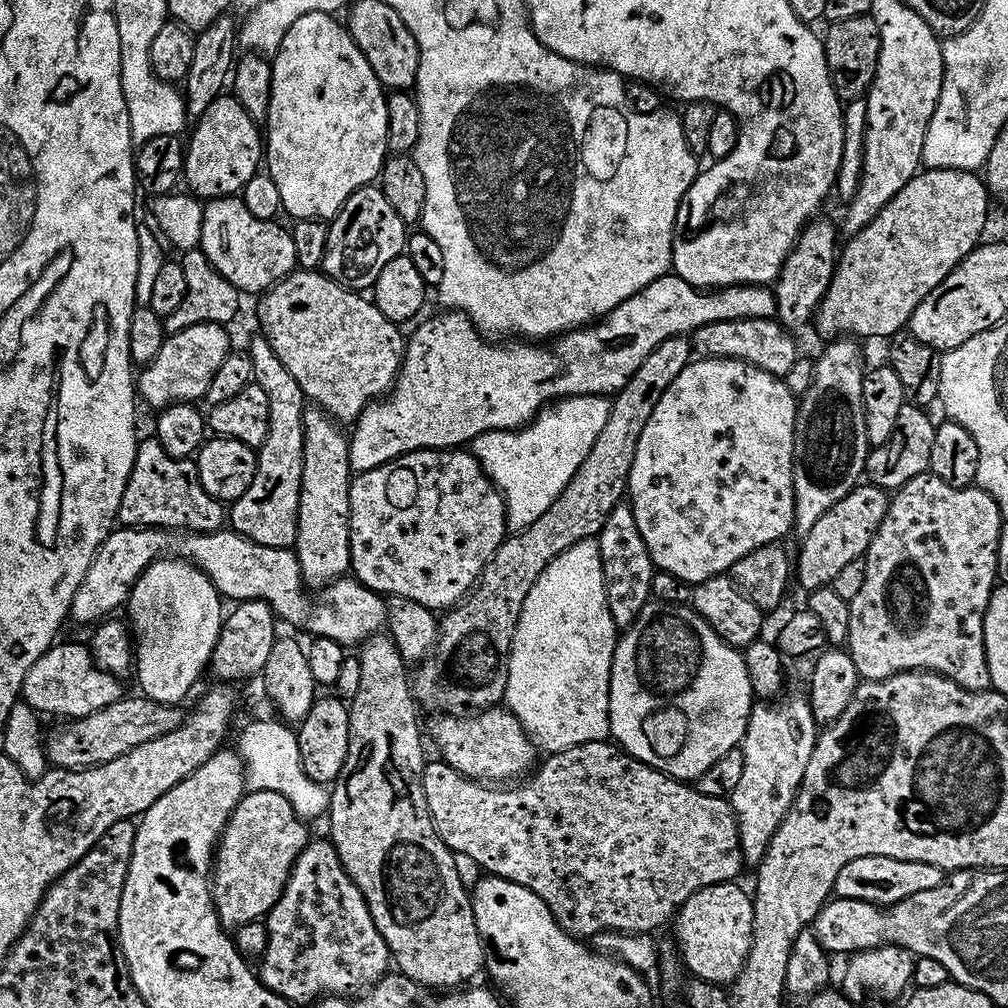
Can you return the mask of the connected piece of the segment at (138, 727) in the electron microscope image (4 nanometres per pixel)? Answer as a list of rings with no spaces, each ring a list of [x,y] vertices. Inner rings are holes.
[[[142,696],[123,698],[89,717],[57,721],[46,738],[46,752],[41,742],[32,734],[11,723],[4,732],[2,750],[24,776],[36,782],[47,772],[46,754],[50,764],[57,769],[78,772],[104,765],[116,758],[128,755],[134,748],[154,739],[166,737],[179,730],[186,720],[185,712],[179,707],[162,706],[149,702]]]

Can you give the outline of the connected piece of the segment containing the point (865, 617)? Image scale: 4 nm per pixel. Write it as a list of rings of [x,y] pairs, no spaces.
[[[921,478],[911,480],[910,482],[910,485],[912,485],[912,496],[940,496],[940,500],[932,500],[932,504],[928,504],[928,508],[931,508],[928,516],[932,516],[932,520],[917,519],[916,524],[912,524],[912,532],[908,532],[908,552],[912,552],[914,567],[898,568],[898,574],[894,574],[888,590],[866,590],[863,588],[856,597],[851,599],[851,628],[848,630],[848,641],[846,644],[853,659],[859,665],[859,671],[868,678],[884,678],[889,673],[908,672],[912,669],[924,667],[929,672],[936,672],[939,675],[952,678],[965,690],[971,690],[974,693],[989,691],[992,688],[992,679],[988,673],[988,659],[986,658],[985,618],[998,587],[996,575],[1000,572],[1000,535],[1004,532],[1005,517],[1002,515],[998,502],[994,497],[979,486],[951,488],[944,480],[928,479]]]

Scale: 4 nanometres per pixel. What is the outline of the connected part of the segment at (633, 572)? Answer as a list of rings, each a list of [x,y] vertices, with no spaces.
[[[619,506],[607,514],[604,526],[598,532],[598,547],[604,563],[604,579],[610,585],[611,599],[615,603],[617,600],[620,604],[636,605],[647,601],[648,591],[652,588],[652,575],[657,575],[658,569],[652,563],[650,550],[642,538],[642,530],[638,530],[631,507]]]

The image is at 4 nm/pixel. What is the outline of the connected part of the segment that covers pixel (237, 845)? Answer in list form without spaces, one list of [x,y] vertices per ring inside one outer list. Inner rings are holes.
[[[261,789],[253,790],[245,793],[232,811],[215,851],[211,892],[220,922],[228,932],[239,931],[265,914],[266,908],[280,894],[280,884],[284,882],[290,862],[300,854],[302,846],[295,844],[298,819],[287,801],[271,795],[266,802]]]

